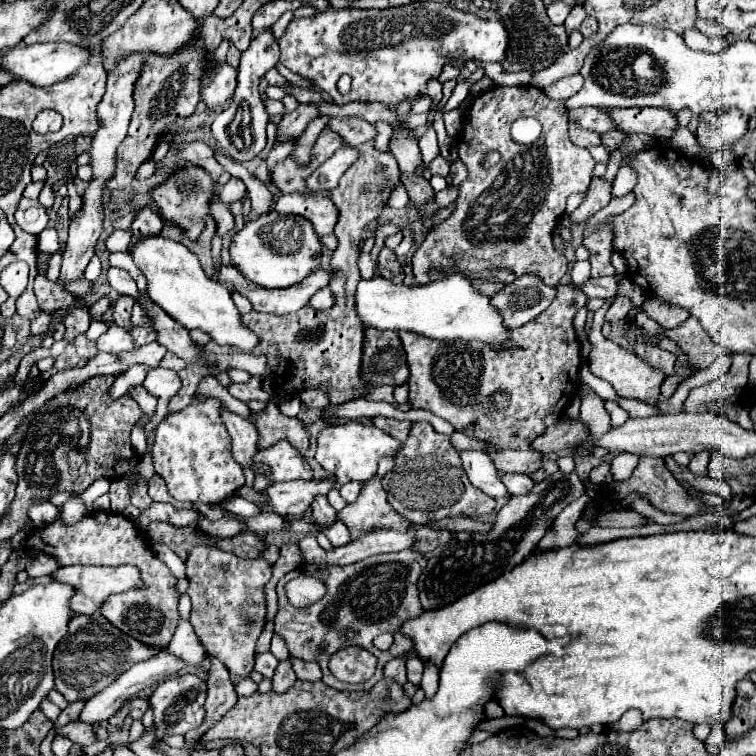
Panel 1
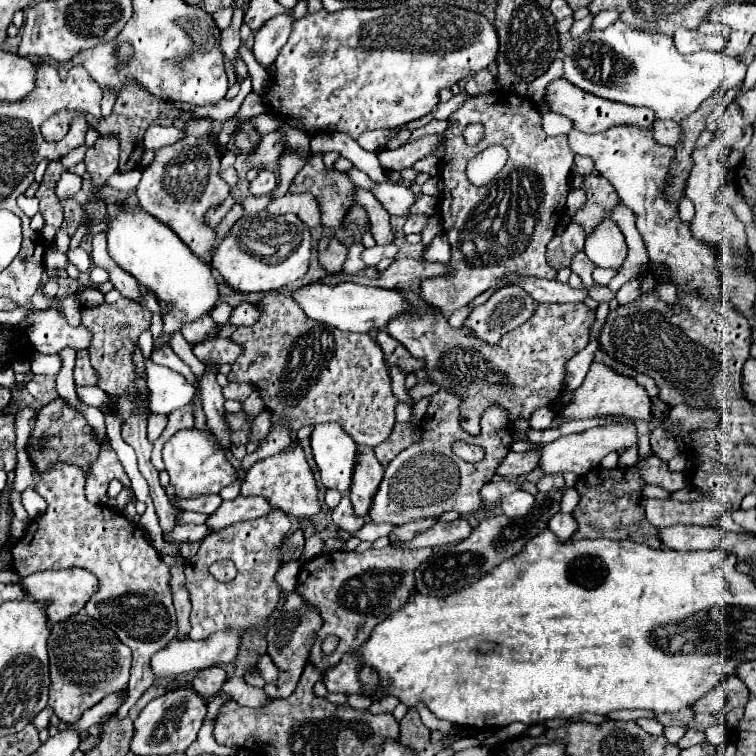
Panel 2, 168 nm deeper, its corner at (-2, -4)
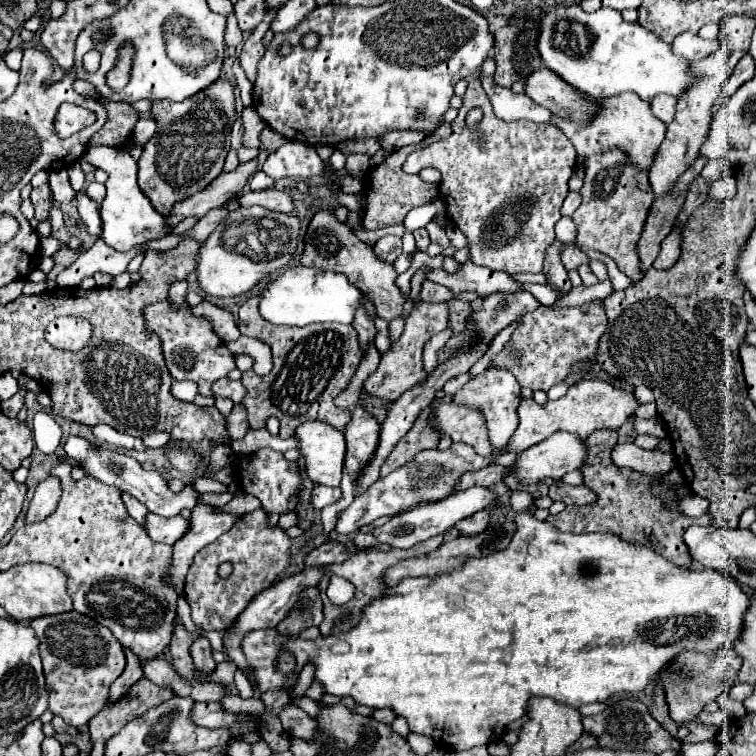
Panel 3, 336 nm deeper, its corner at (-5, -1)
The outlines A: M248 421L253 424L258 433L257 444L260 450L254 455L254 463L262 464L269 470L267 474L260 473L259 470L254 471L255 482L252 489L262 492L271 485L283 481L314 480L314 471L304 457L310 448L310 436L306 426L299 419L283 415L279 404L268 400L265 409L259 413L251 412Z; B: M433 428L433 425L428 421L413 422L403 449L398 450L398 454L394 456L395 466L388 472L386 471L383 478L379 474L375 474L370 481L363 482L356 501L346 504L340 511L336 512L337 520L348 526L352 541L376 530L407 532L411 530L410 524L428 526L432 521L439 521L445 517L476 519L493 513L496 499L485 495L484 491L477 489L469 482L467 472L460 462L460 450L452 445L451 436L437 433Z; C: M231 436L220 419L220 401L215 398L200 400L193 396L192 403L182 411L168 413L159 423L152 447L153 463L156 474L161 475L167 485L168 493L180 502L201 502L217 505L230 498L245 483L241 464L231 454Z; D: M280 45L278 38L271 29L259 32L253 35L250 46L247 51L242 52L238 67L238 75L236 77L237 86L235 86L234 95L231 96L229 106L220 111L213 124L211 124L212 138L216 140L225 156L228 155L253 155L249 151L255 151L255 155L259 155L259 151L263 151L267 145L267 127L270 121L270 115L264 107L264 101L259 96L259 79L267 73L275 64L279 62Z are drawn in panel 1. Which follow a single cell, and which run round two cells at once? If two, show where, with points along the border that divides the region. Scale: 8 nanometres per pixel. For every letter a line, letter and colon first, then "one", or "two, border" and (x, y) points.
A: two, border (260, 450), (272, 445), (281, 438), (285, 438), (304, 455)
B: two, border (382, 478), (381, 485), (387, 502), (410, 523)
C: one
D: one

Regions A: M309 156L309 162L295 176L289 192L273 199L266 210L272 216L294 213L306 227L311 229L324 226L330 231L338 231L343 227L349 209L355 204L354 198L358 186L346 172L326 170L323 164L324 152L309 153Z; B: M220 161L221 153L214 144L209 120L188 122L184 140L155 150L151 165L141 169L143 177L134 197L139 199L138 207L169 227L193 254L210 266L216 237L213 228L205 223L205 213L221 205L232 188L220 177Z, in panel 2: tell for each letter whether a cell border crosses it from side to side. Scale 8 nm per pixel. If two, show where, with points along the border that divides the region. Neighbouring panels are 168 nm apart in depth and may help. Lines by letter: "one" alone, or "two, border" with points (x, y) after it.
A: two, border (289, 192), (307, 192), (311, 194), (319, 204), (322, 225)
B: one

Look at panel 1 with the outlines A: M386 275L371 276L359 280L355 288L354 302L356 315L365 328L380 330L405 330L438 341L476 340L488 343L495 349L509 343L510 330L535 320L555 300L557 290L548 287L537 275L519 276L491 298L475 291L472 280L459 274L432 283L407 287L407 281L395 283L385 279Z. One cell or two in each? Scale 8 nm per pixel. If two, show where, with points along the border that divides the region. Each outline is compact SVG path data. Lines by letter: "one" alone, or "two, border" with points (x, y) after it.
A: two, border (490, 298), (489, 301), (501, 316), (504, 325), (508, 329)

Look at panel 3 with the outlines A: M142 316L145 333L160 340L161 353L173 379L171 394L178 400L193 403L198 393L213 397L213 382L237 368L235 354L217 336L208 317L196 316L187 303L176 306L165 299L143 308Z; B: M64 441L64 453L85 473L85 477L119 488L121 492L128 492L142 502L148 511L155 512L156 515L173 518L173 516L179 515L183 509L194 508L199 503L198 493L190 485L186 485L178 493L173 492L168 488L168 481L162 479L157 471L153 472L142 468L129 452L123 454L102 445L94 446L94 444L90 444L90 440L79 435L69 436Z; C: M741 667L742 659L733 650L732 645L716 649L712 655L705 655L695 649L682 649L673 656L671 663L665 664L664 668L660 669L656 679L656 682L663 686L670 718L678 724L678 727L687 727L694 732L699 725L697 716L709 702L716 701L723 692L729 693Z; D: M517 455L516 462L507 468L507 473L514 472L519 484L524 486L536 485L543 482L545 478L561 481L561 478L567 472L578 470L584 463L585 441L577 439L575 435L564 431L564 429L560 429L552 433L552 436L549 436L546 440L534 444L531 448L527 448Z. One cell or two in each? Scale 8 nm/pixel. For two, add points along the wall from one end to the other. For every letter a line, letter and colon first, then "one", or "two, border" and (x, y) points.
A: two, border (173, 381), (190, 380), (196, 385), (198, 392)
B: one
C: one
D: one

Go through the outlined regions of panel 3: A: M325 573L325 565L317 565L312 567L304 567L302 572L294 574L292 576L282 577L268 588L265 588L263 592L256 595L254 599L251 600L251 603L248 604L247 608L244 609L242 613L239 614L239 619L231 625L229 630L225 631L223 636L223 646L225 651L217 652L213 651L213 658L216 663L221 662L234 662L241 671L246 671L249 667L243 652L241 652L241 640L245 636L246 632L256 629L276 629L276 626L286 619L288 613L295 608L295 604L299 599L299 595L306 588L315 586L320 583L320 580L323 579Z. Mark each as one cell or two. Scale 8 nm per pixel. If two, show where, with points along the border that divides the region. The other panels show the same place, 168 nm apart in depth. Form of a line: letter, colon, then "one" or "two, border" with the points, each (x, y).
A: one

